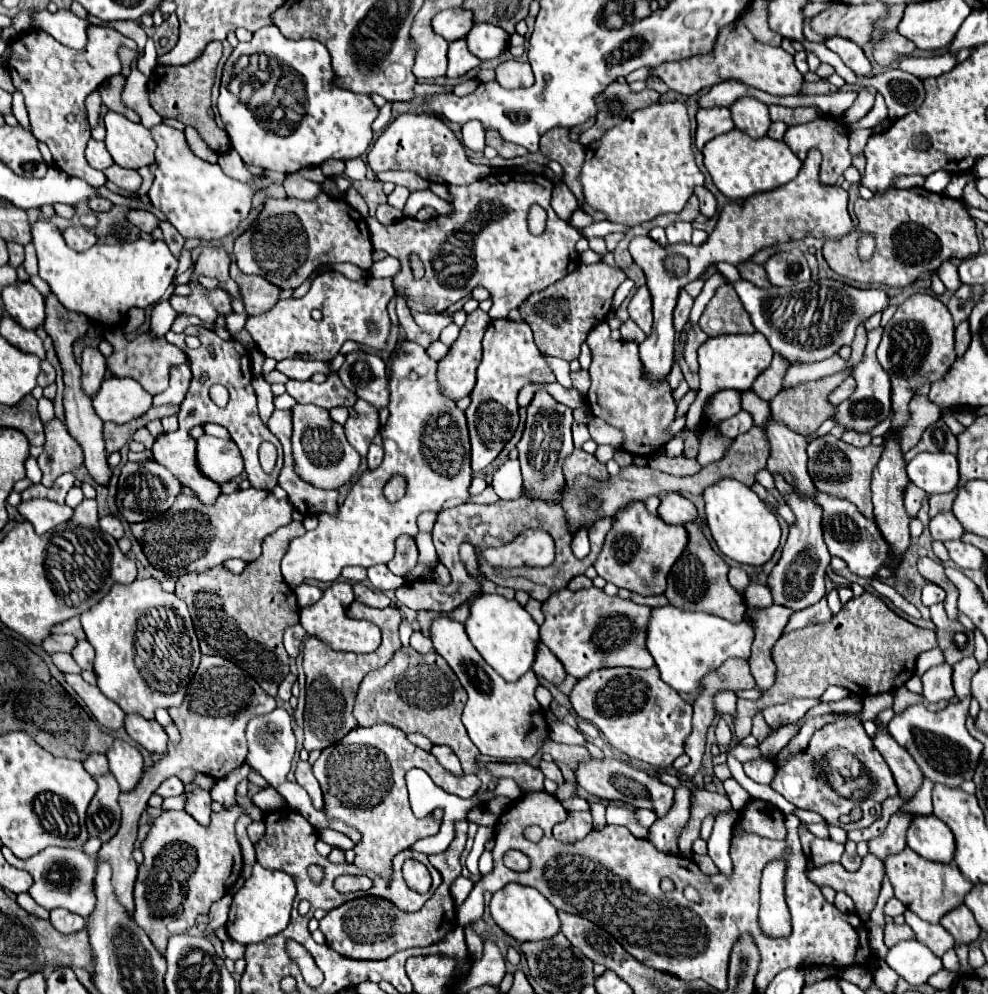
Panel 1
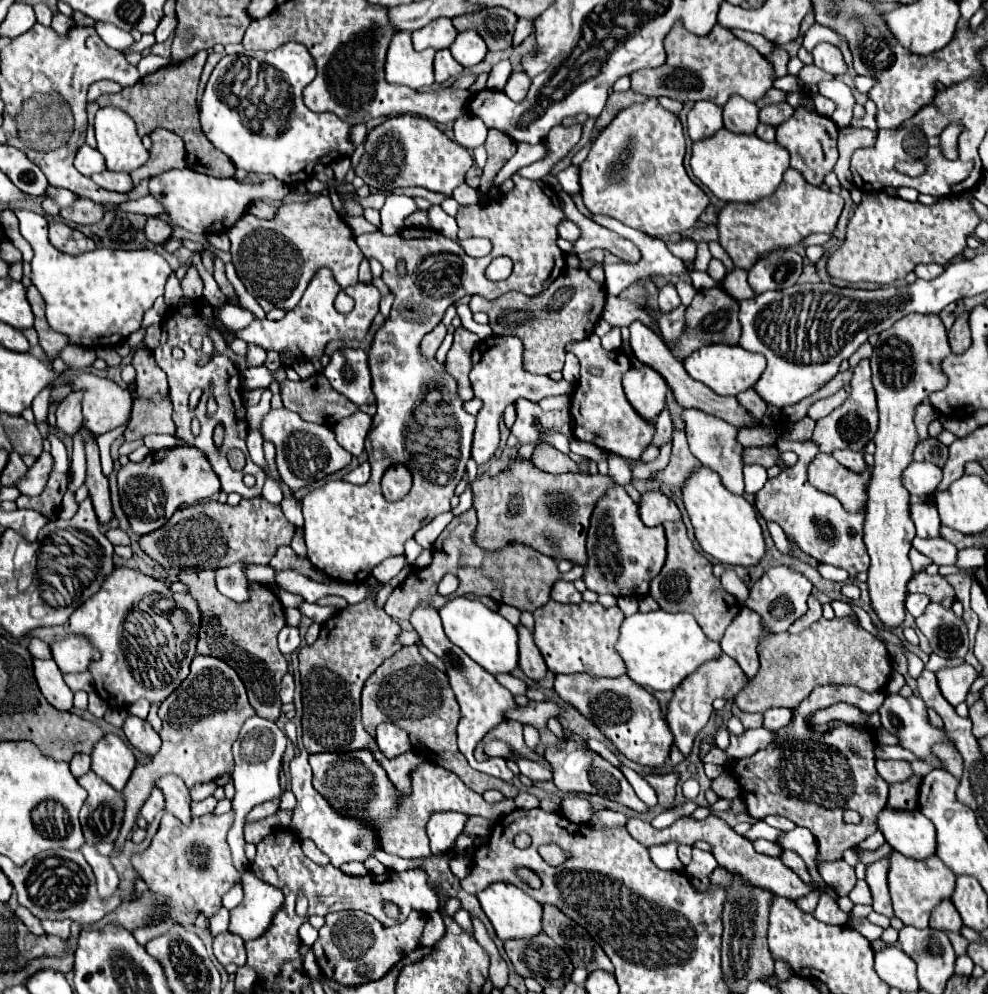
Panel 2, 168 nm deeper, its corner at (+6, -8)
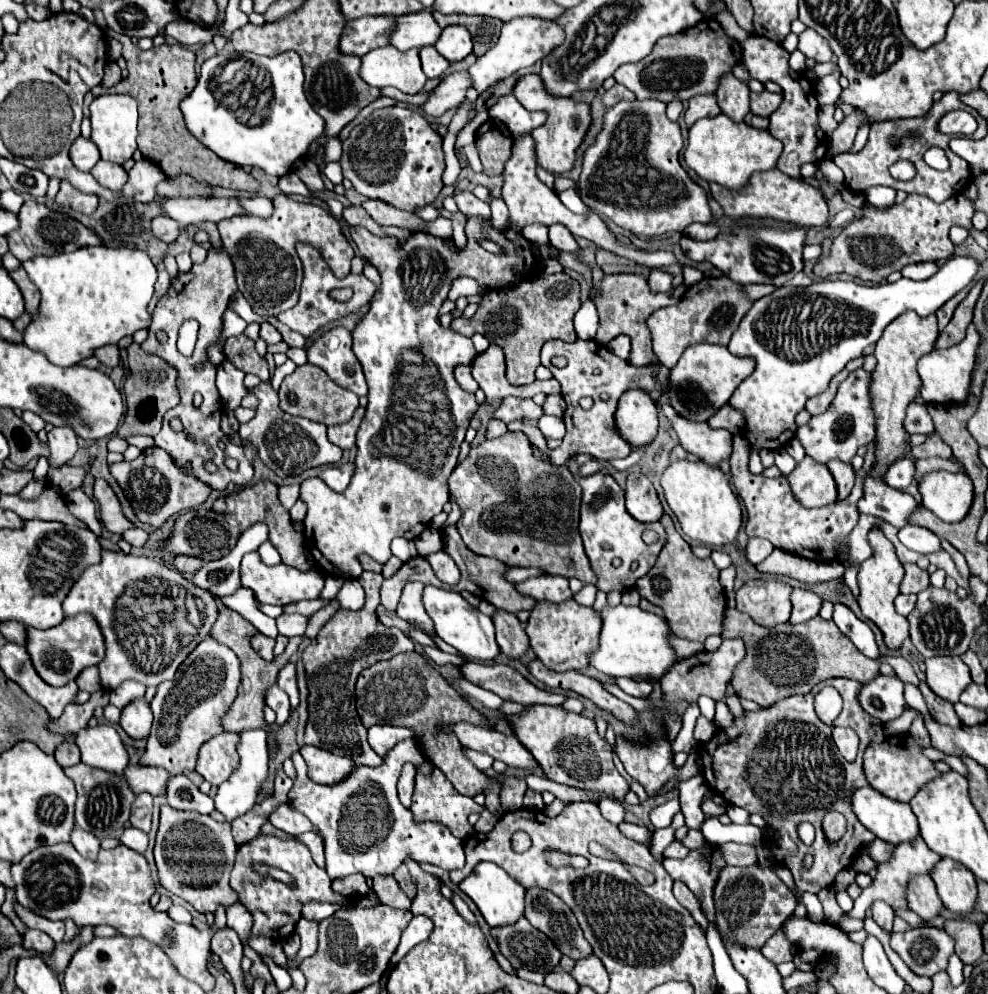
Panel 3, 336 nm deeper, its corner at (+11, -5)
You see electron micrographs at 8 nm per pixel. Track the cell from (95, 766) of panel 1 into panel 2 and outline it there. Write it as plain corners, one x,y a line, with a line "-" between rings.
84,753
74,755
74,759
70,761
70,771
74,777
82,777
84,773
88,773
90,771
90,755
84,755

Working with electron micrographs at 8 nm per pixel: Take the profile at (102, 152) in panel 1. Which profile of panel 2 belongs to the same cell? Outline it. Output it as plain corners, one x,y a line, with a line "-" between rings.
82,145
82,147
78,149
76,159
74,159
74,167
76,167
82,175
86,175
86,177
90,177
90,175
100,173
100,171
106,169
102,153
96,151
96,149
92,149
92,147
88,147
88,145

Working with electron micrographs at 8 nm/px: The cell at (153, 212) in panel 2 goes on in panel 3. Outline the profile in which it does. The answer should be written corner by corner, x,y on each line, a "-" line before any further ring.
167,198
161,204
161,210
163,214
169,214
173,220
177,220
181,226
197,224
203,220
219,222
227,216
243,214
235,198

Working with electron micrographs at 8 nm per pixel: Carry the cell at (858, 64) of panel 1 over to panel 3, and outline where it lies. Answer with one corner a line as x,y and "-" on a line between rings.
807,28
803,34
799,34
799,50
815,62
829,62
833,56
829,42
823,36
819,36
813,28

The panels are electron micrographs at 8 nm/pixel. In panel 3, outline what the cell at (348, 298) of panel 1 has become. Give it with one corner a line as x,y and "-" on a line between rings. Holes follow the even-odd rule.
297,244
297,252
299,252
299,258
303,262
303,272
305,272
303,284
301,284
301,296
299,296
297,306
293,306
293,310
281,312
277,316
277,320
281,324
287,324
291,330
295,330
295,332
299,332
299,334
303,334
307,338
313,332
317,332
319,328
323,328
323,326
327,326
327,324
331,324
335,320
347,318
347,316
355,314
361,306
371,302
371,298
375,294
375,284
371,280
367,280
363,274
349,274
345,280
337,280
333,276
331,268
327,266
327,262
323,260
323,256
315,248
311,248
307,244
-
333,288
351,288
353,290
353,298
349,302
345,302
345,304
335,302
335,300
329,298
329,292

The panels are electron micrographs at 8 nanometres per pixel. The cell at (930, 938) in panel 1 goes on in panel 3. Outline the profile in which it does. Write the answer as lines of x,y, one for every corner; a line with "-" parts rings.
911,928
891,936
891,948
917,976
935,976
947,970
953,938
939,928

